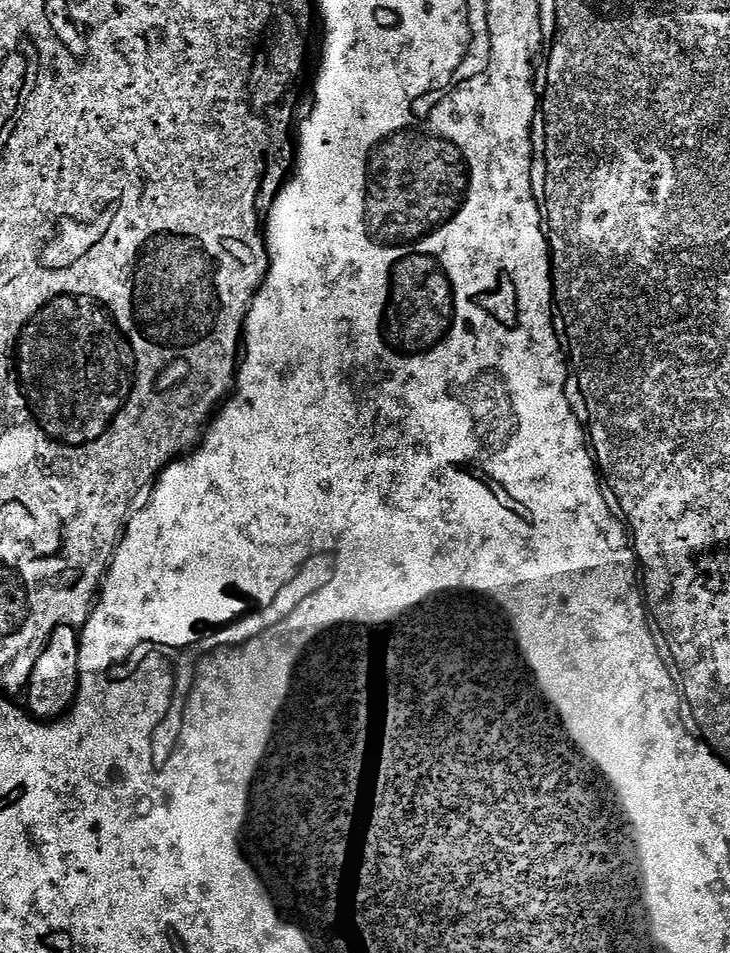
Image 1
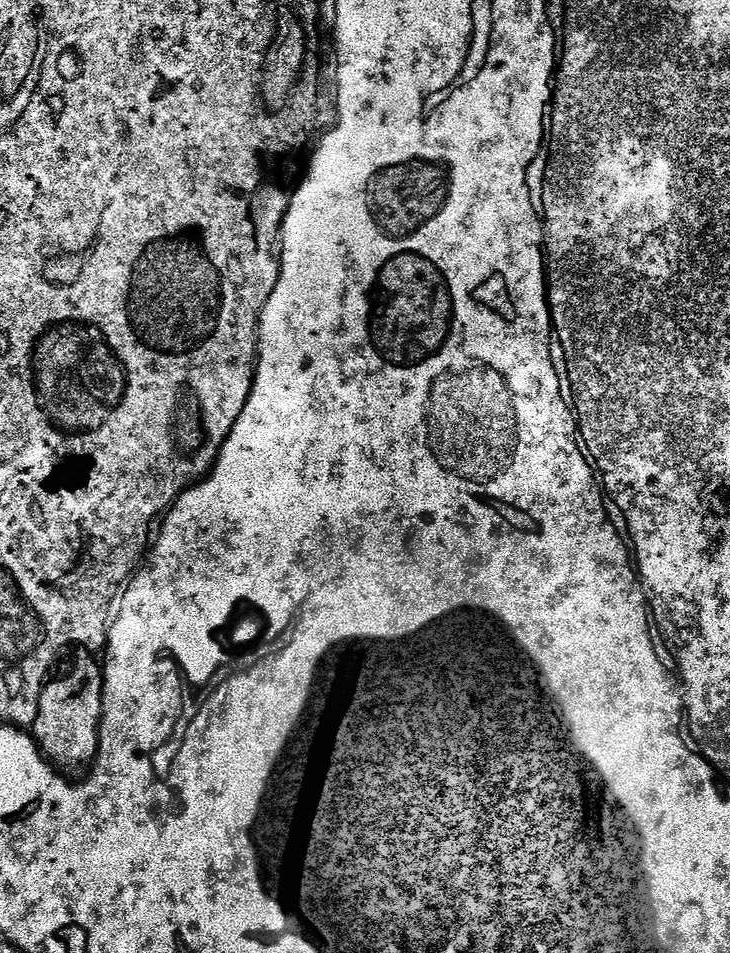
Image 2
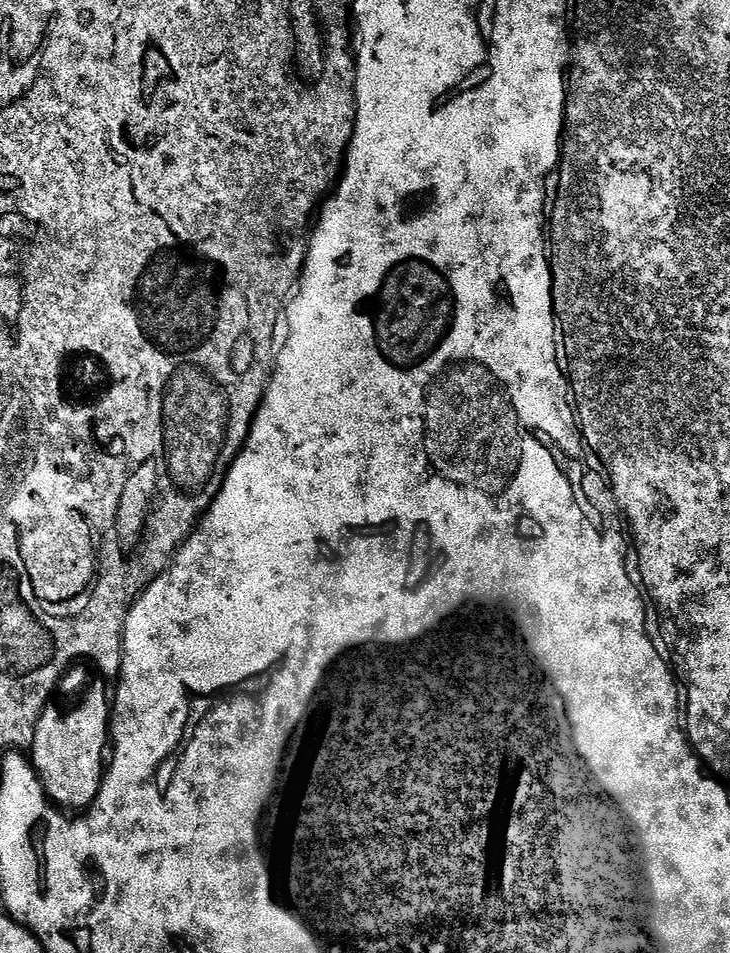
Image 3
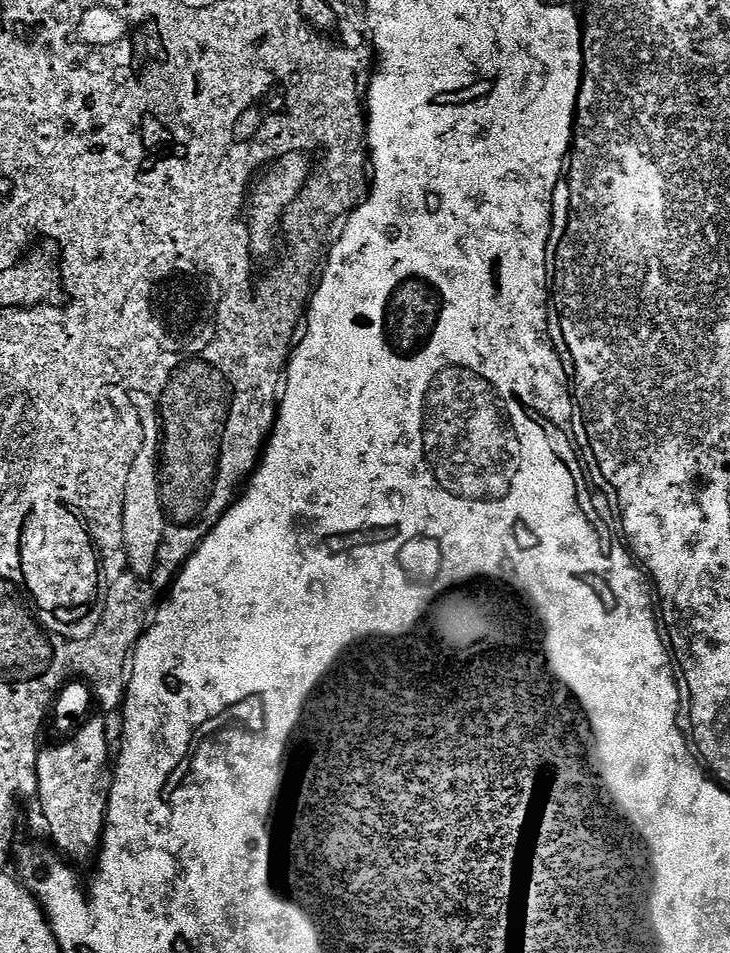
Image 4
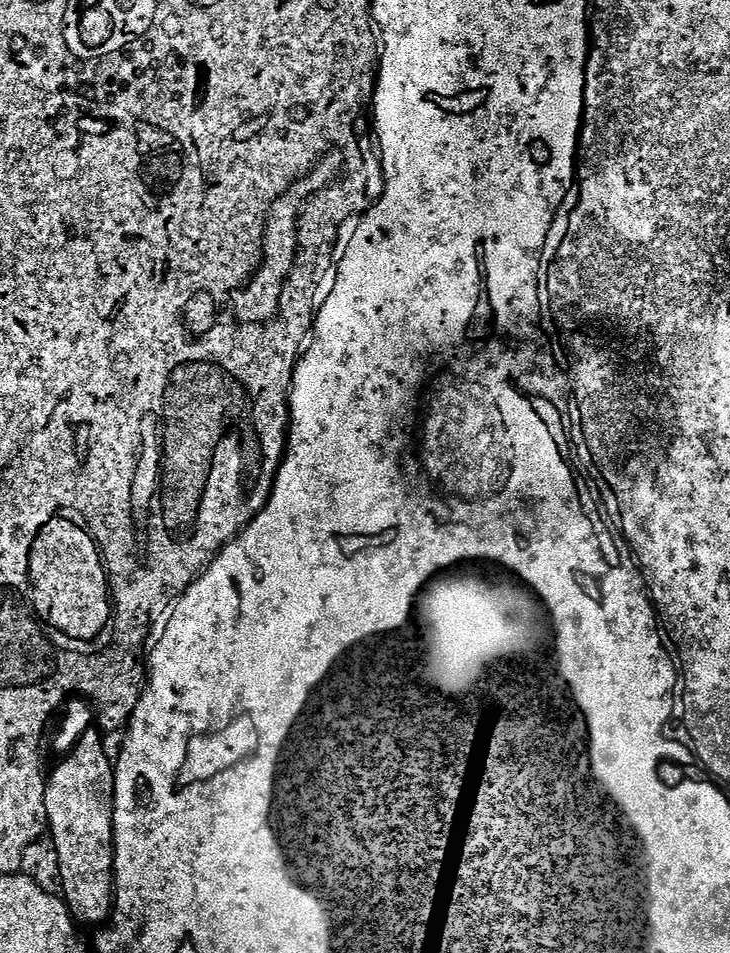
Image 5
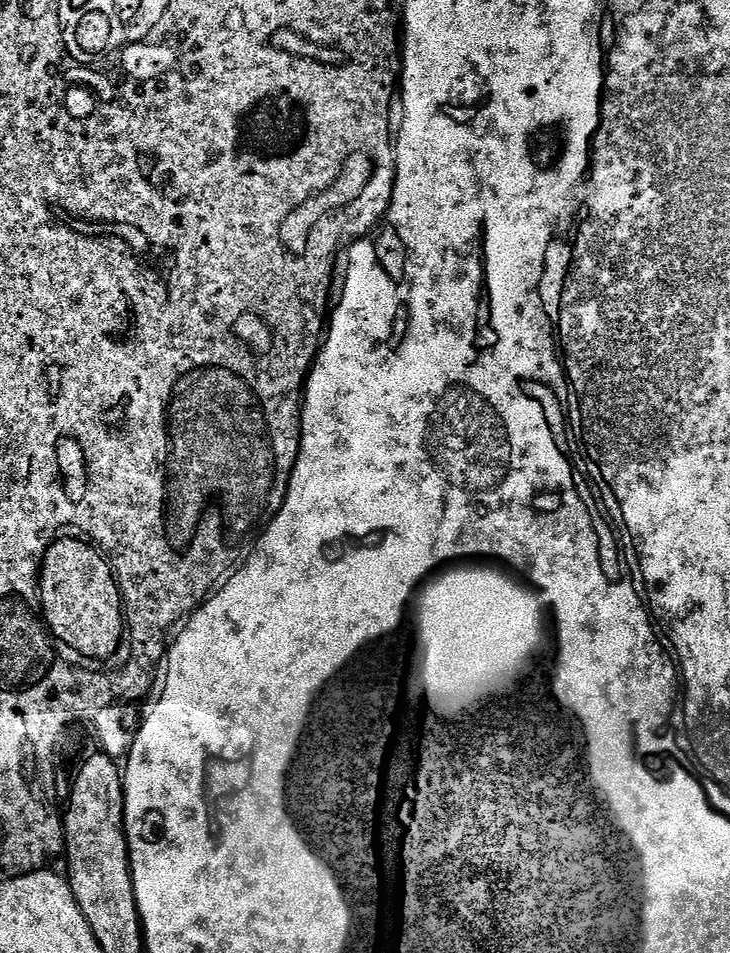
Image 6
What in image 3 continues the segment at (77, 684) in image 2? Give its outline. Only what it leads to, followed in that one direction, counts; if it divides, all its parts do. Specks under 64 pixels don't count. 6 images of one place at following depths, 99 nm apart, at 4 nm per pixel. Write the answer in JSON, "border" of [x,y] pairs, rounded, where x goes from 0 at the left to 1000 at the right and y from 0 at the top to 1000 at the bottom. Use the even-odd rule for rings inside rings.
{"border":[[[141,712],[137,714],[129,715],[116,724],[115,731],[100,743],[86,747],[82,743],[67,741],[60,744],[49,759],[41,786],[44,804],[49,807],[49,815],[55,818],[66,838],[84,850],[119,850],[134,833],[137,822],[142,820],[145,786],[151,781],[151,722],[141,718]]]}

